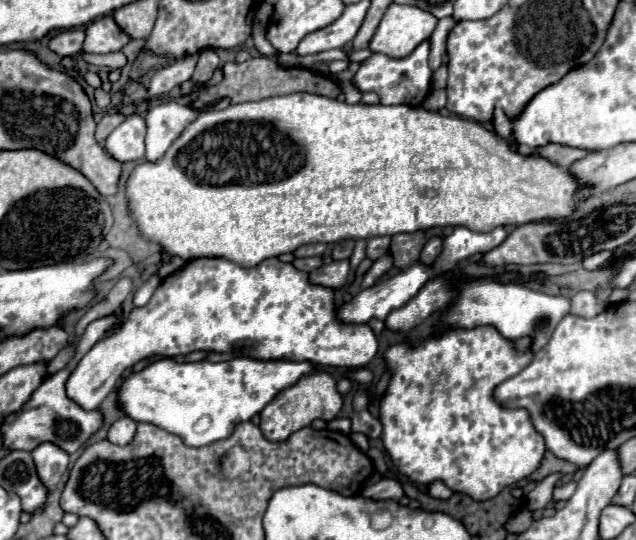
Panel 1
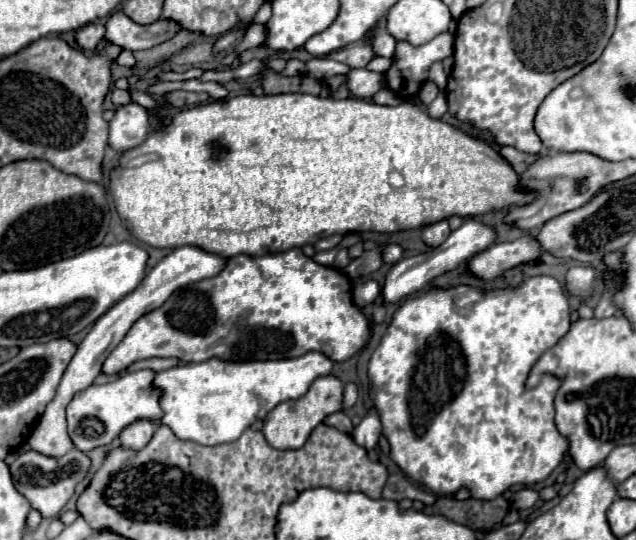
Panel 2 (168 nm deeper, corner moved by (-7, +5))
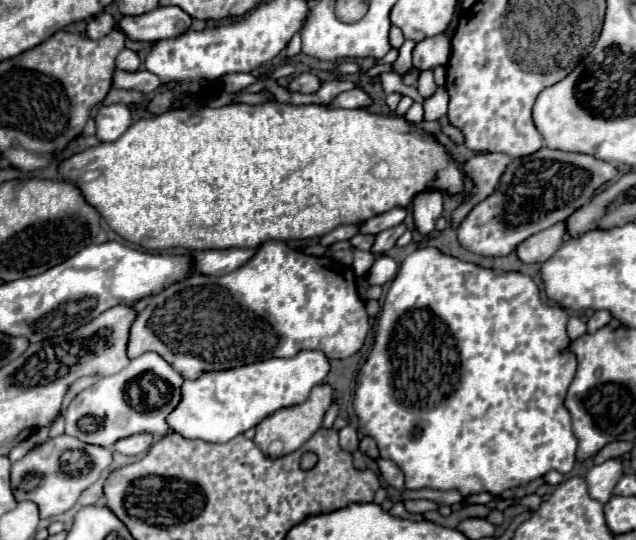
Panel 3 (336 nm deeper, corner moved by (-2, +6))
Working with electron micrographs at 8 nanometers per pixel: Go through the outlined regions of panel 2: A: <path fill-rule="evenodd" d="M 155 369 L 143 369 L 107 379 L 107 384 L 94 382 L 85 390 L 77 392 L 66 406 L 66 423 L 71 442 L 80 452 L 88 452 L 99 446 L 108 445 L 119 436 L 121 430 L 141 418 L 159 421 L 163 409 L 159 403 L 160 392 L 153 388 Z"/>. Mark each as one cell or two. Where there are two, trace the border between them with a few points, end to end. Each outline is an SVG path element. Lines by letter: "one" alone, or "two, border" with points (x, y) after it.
A: one

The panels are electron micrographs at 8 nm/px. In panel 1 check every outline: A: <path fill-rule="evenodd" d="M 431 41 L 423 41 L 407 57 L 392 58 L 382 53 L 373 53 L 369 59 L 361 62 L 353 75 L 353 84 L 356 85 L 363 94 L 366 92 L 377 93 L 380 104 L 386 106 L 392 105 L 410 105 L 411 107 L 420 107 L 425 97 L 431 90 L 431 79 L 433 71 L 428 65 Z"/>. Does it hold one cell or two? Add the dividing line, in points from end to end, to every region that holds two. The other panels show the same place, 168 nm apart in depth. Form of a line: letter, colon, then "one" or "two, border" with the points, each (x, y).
A: one

